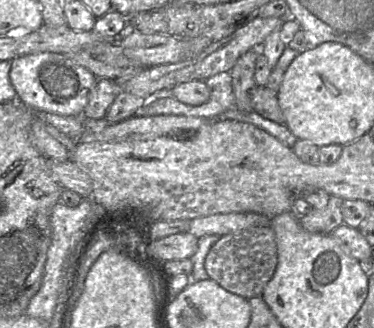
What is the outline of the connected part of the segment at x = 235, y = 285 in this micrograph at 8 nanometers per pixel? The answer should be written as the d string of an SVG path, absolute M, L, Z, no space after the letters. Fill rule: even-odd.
M271 226L248 228L221 236L205 258L205 270L226 291L245 299L261 296L277 267L277 245Z

